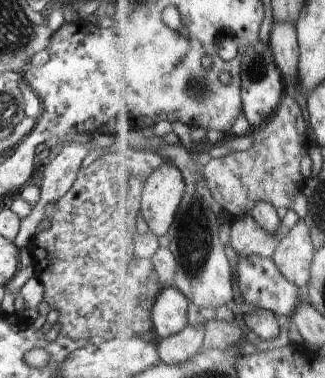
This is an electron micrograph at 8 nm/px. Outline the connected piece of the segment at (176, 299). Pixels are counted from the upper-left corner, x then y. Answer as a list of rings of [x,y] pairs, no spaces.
[[[178,287],[165,288],[155,305],[158,338],[167,338],[184,331],[190,324],[192,299]]]

